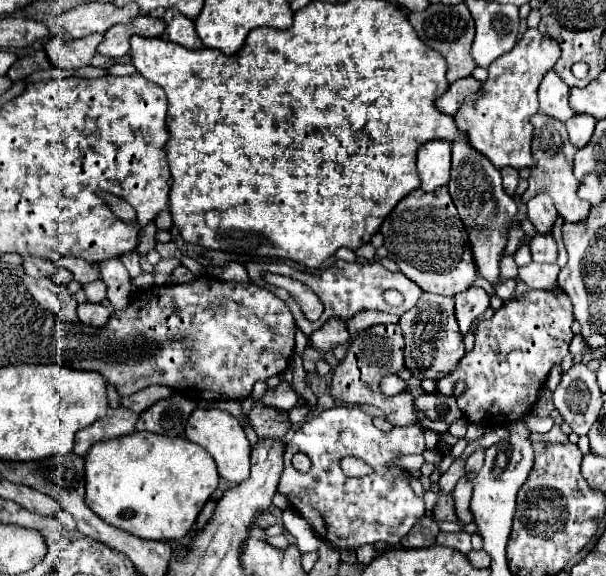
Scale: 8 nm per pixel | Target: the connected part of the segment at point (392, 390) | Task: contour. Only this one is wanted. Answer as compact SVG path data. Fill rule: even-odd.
M386 375L386 379L380 381L380 391L382 391L384 395L398 395L398 393L402 393L404 389L406 389L404 379L400 379L400 377L396 377L396 375Z

